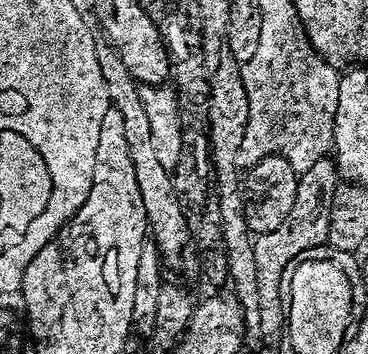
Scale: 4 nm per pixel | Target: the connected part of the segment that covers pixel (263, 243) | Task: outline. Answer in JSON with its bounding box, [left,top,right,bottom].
[252,157,338,279]

